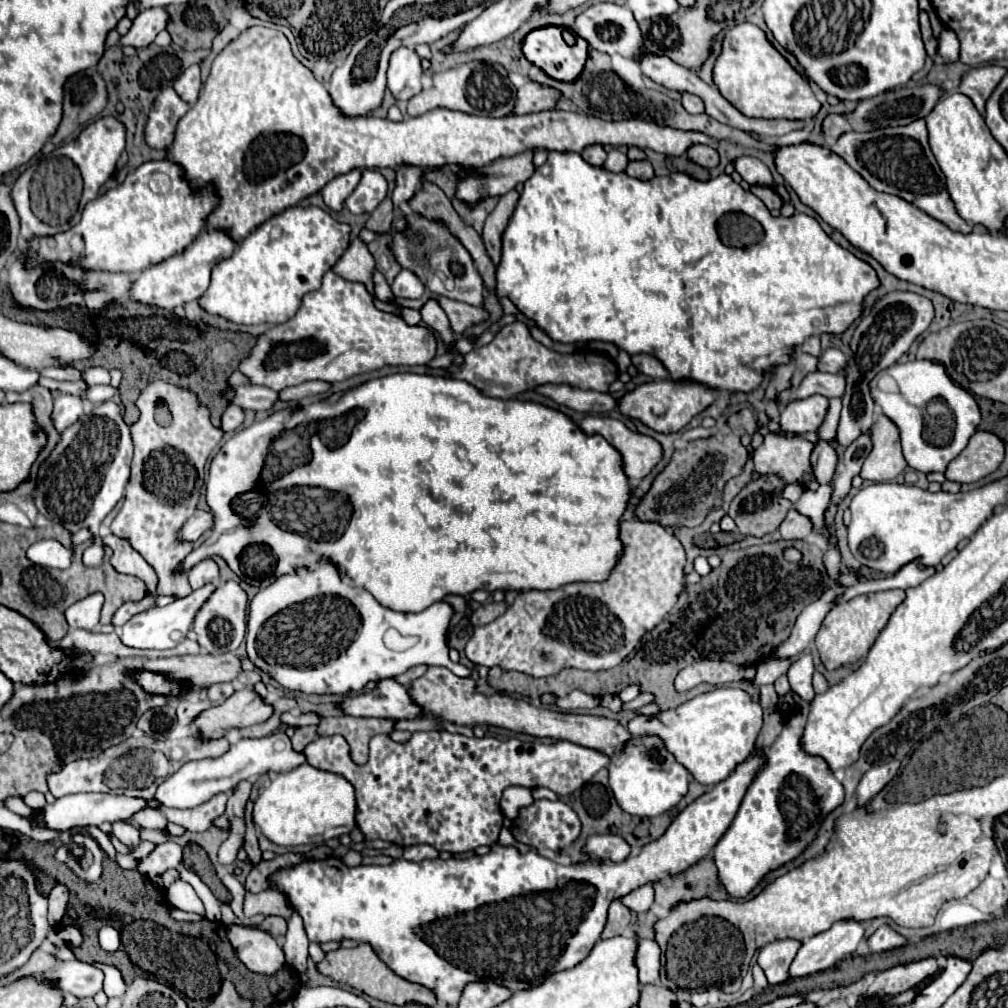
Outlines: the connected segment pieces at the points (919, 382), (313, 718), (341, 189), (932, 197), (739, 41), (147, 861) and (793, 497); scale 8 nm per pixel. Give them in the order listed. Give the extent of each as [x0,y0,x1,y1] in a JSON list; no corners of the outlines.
[[869,360,981,474],[281,712,321,726],[321,170,361,214],[831,118,971,234],[713,22,821,120],[137,842,183,878],[781,484,805,503]]

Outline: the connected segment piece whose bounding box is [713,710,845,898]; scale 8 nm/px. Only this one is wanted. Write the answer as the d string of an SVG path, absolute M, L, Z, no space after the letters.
M801 710L787 720L777 740L765 752L765 766L747 788L731 826L713 850L719 884L731 898L747 898L767 872L801 856L815 840L819 822L843 804L843 784L837 782L827 762L821 756L811 756L803 750L801 738L805 722L807 718Z

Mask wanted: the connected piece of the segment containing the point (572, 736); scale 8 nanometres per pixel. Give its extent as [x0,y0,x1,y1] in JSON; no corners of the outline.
[409,666,631,756]

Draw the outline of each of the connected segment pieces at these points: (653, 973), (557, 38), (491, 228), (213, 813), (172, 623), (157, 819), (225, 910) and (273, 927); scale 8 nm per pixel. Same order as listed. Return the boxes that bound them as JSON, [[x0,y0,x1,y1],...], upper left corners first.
[[635,940,661,984],[523,26,587,82],[483,190,519,264],[161,794,227,832],[121,582,215,650],[133,808,167,828],[220,903,247,926],[248,916,287,940]]

